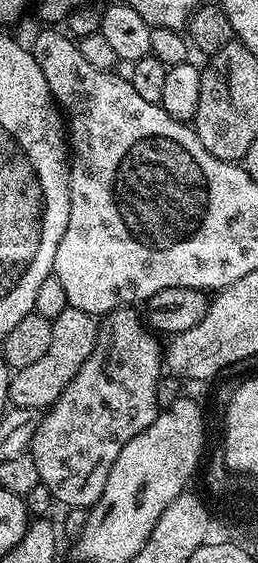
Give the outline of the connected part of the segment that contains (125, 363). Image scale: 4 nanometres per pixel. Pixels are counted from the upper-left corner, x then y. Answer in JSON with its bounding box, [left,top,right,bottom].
[31,308,163,507]

